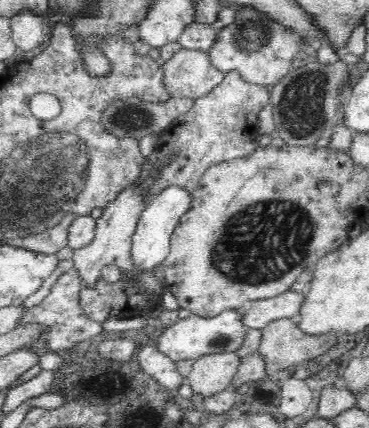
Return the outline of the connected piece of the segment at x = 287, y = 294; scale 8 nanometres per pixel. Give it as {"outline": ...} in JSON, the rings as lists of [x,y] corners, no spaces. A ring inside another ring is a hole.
{"outline":[[[287,289],[273,298],[250,301],[243,309],[245,325],[262,329],[268,322],[281,317],[297,319],[305,298],[303,292]]]}

